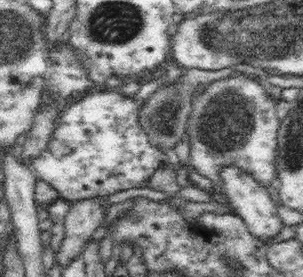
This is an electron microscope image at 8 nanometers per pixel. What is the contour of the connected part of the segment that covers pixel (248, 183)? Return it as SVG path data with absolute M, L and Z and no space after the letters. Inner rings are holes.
M223 166L221 168L222 182L225 190L225 199L227 204L232 206L232 213L237 217L241 217L247 228L254 234L258 239L263 241L268 238L275 238L281 228L284 227L281 217L277 212L277 206L273 203L269 192L262 185L259 185L253 176L243 172L236 168L236 166Z

